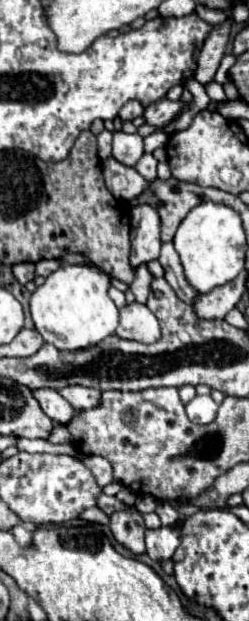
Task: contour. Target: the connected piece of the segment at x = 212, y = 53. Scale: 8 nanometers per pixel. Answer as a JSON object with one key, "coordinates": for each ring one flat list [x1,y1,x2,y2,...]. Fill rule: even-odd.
{"coordinates":[[225,21,221,25,217,25,213,29,213,33,207,37,203,49,201,49,201,55,199,55,199,67,195,71,195,79,201,83,201,85,207,85,209,81,213,81,215,77,215,71,223,59,223,53,225,53,225,47,227,47,227,39,229,39,229,27,231,27,231,21]]}

